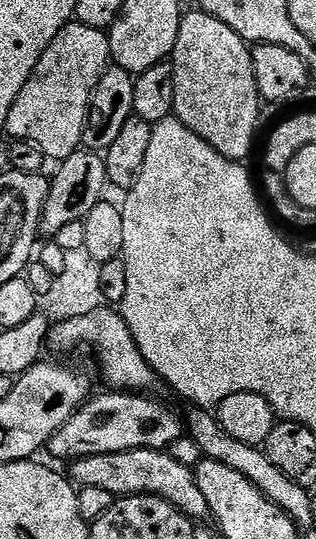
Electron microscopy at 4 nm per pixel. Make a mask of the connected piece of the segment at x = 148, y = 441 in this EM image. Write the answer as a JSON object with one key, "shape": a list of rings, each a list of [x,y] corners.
{"shape":[[[142,392],[95,393],[52,436],[48,454],[54,458],[77,460],[125,450],[166,450],[177,438],[183,437],[184,422],[170,406]]]}

